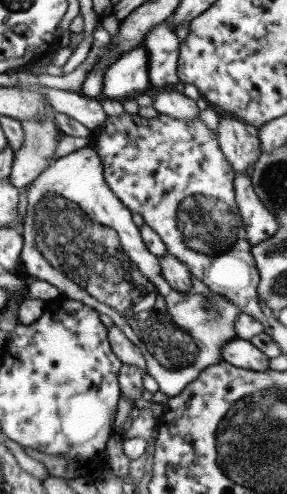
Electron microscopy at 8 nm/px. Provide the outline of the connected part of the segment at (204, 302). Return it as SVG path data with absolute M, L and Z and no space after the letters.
M86 145L80 149L77 149L73 152L71 152L68 155L64 155L60 157L57 160L54 160L53 162L50 162L50 165L32 182L26 185L23 189L28 187L28 206L26 210L26 215L23 221L23 225L19 228L22 235L23 235L23 248L21 249L21 263L26 268L26 273L29 273L28 278L36 279L36 280L42 280L47 281L48 283L51 283L54 285L54 287L57 287L60 291L60 294L66 295L66 297L70 298L74 302L81 302L82 304L88 305L90 308L94 308L95 311L100 315L106 315L110 317L110 320L116 327L119 327L119 329L124 333L124 336L133 344L136 345L142 351L142 355L144 355L146 360L146 368L145 373L152 376L159 386L159 392L165 395L168 395L168 397L174 397L175 395L178 395L179 393L182 393L182 390L184 390L192 381L196 381L198 377L200 377L200 373L202 371L206 370L208 367L212 365L216 365L217 363L220 363L222 359L222 350L224 349L224 345L226 343L230 343L232 339L238 339L238 335L236 334L236 317L240 315L240 312L232 302L230 302L229 299L226 299L223 294L218 294L217 292L213 292L212 295L202 295L198 294L194 291L179 291L176 290L174 287L171 286L165 279L165 277L162 275L161 272L161 265L159 262L159 257L155 256L148 248L147 245L144 243L142 234L140 233L140 225L137 225L137 223L133 220L133 212L131 212L121 201L116 197L116 194L108 187L108 184L106 183L105 177L104 177L104 168L102 165L102 160L100 159L100 156L98 155L98 152L92 145Z

